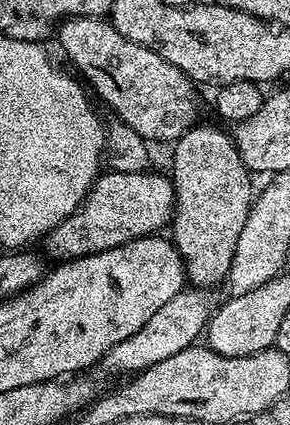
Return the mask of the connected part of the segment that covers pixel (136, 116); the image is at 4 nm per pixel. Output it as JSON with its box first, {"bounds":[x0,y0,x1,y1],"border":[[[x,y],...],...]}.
{"bounds":[57,17,200,143],"border":[[[69,17],[57,29],[63,53],[79,68],[78,76],[104,101],[137,135],[149,143],[178,141],[185,130],[200,120],[196,82],[185,76],[173,63],[161,59],[149,47],[125,39],[102,17]]]}

